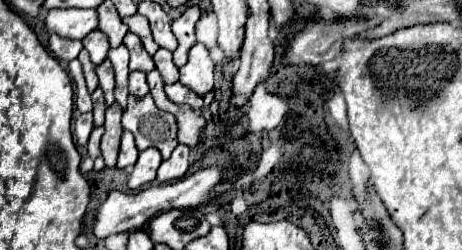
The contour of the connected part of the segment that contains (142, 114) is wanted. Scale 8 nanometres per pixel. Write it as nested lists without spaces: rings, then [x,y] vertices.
[[[129,94],[129,104],[123,112],[123,128],[133,132],[139,150],[155,146],[161,150],[163,158],[167,158],[179,144],[173,114],[159,110],[151,94],[143,98]]]

